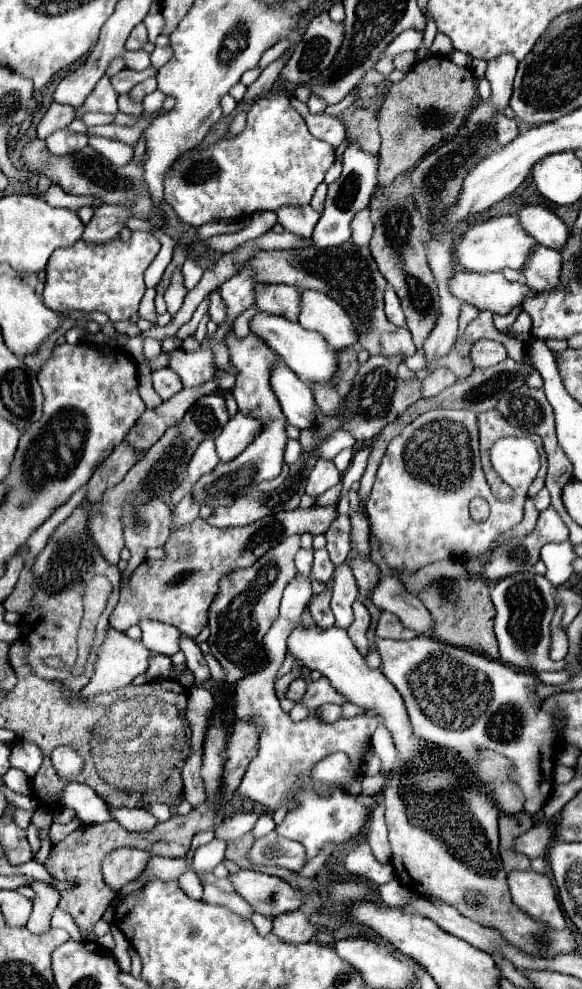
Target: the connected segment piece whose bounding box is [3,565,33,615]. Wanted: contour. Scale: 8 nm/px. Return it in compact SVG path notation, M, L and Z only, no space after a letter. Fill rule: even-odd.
M25 565L21 575L19 575L19 581L17 581L13 593L3 601L3 607L7 611L15 611L19 615L23 615L27 611L27 607L31 605L31 595L33 595L33 591L31 591L31 577L33 577L33 573Z

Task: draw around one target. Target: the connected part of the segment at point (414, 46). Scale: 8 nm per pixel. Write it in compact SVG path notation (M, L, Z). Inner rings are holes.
M403 31L383 53L383 57L395 57L403 51L417 51L423 45L423 33L421 31Z

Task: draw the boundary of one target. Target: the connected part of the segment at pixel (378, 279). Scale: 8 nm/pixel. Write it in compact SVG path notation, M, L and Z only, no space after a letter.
M345 243L341 247L331 247L323 251L315 247L291 251L259 251L247 265L255 267L255 279L259 283L285 283L295 285L299 289L321 291L335 299L339 305L343 305L359 333L359 343L355 349L367 349L371 355L403 353L405 357L409 357L415 353L411 333L407 329L391 325L383 315L381 293L385 293L387 281L375 267L375 259L369 247Z

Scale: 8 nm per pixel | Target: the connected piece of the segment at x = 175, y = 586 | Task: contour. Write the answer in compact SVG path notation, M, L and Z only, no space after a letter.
M313 505L311 509L293 509L293 511L279 511L275 515L263 517L261 521L255 521L251 525L245 527L231 527L231 529L217 529L211 527L209 523L201 521L201 517L197 517L193 523L177 527L171 537L169 543L165 543L165 551L167 557L153 561L153 559L145 559L129 577L123 577L123 585L121 585L121 597L117 607L113 609L109 623L111 627L115 627L117 631L125 633L131 625L137 625L141 619L167 619L163 623L169 623L179 627L187 637L197 637L201 633L201 629L207 625L207 611L209 605L219 589L219 581L223 577L227 577L231 573L231 569L247 569L251 567L259 557L263 557L271 547L275 547L277 543L285 541L285 537L291 537L295 533L311 533L311 535L319 535L325 533L329 529L329 525L333 523L333 519L337 517L337 507L319 507Z

